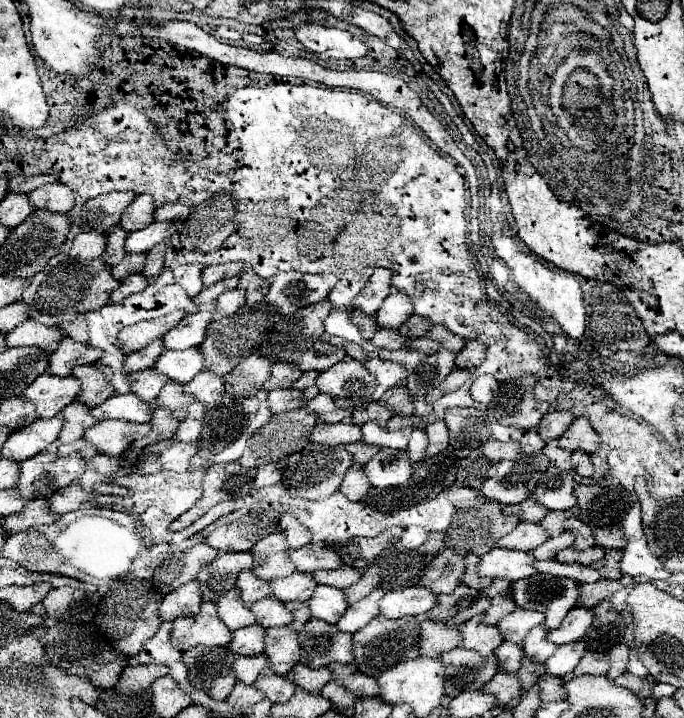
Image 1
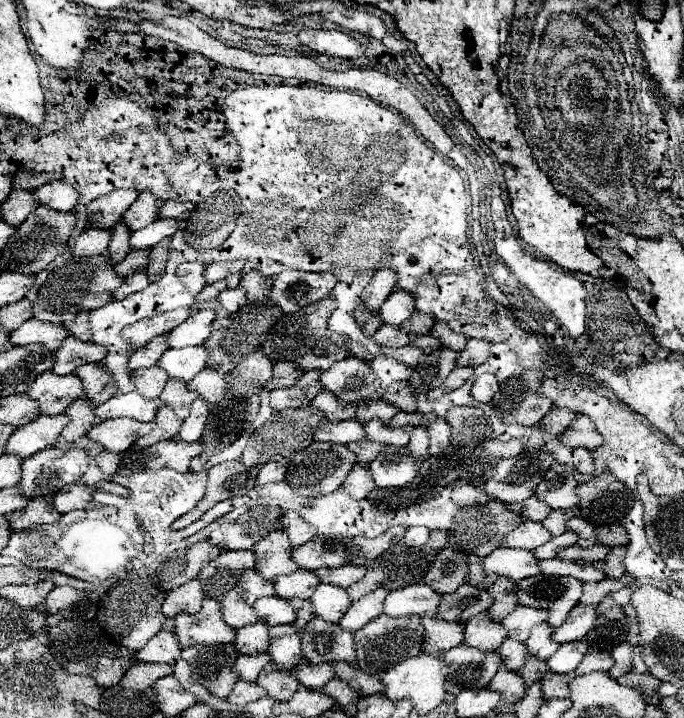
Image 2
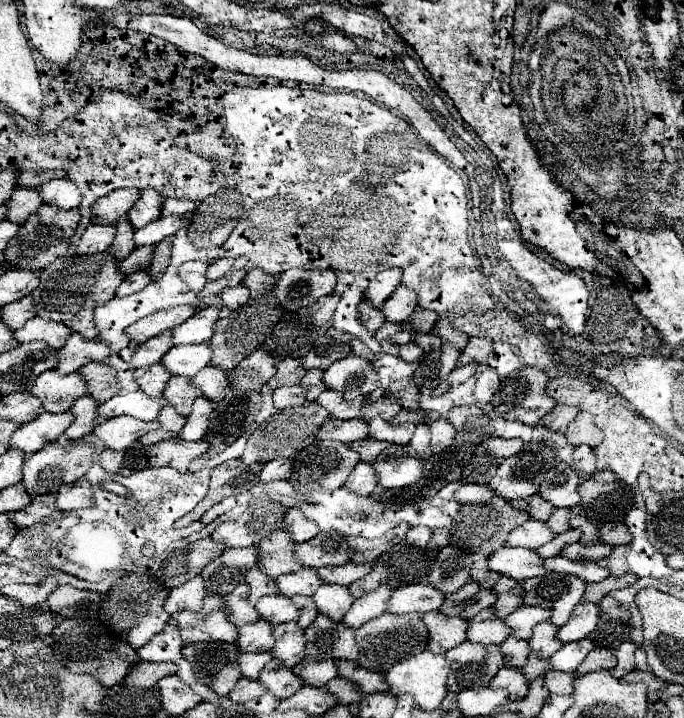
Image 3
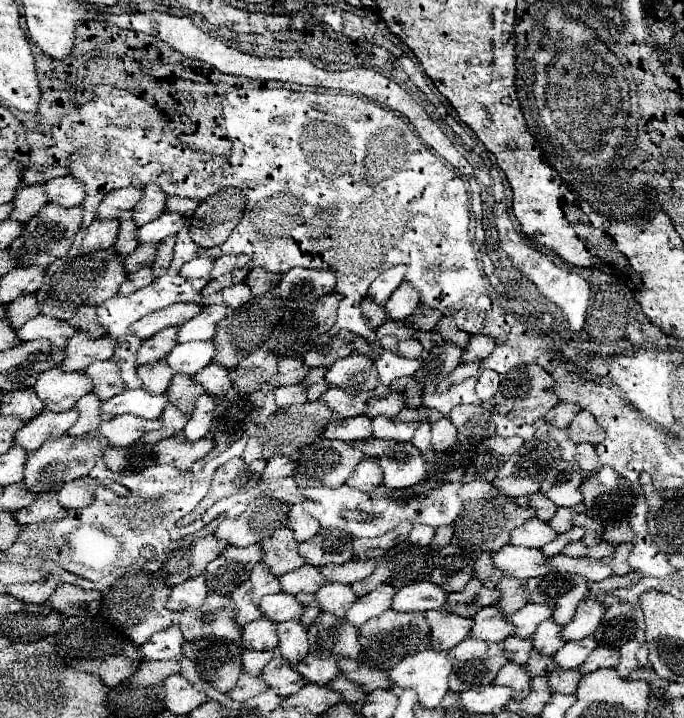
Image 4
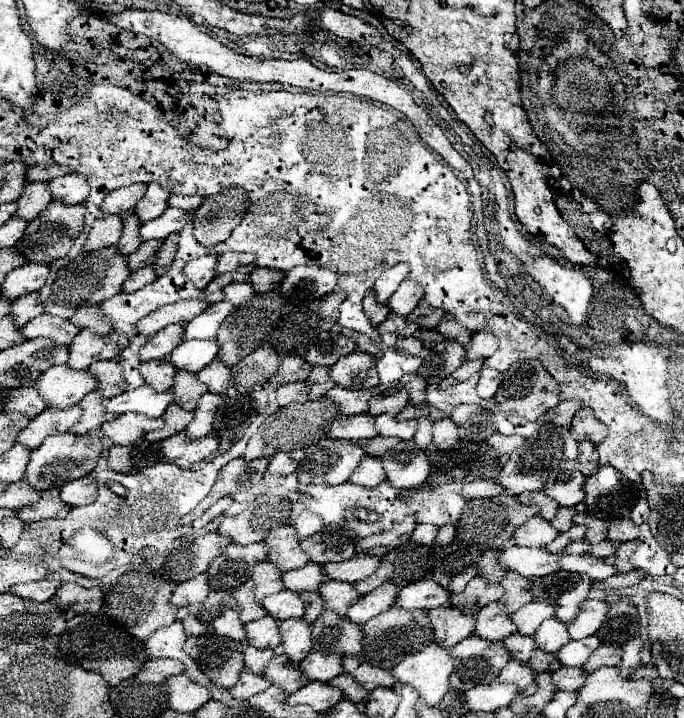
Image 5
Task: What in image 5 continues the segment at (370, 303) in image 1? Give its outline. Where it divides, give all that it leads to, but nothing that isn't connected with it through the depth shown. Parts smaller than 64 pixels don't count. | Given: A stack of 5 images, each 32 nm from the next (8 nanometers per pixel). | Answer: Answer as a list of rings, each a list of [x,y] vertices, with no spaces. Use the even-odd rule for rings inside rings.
[[[400,262],[400,264],[388,268],[388,270],[374,282],[372,290],[374,290],[374,294],[376,294],[376,302],[378,302],[378,304],[386,304],[386,302],[388,302],[388,298],[396,292],[396,288],[400,286],[400,282],[406,278],[408,270],[410,270],[410,266],[408,266],[406,262]]]

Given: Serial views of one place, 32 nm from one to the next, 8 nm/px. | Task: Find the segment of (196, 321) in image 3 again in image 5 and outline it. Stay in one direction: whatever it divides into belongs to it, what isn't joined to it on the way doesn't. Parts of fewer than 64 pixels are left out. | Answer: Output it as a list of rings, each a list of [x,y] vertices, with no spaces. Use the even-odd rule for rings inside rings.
[[[218,302],[218,304],[210,304],[200,316],[196,316],[194,320],[190,320],[184,326],[182,332],[182,340],[210,340],[216,336],[222,320],[232,312],[232,304],[230,302]]]

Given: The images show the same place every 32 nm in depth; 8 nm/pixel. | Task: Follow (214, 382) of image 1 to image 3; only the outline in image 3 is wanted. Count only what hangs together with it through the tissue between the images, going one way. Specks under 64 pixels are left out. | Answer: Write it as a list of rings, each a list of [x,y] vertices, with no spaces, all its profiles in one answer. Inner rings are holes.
[[[214,366],[202,368],[192,378],[192,386],[194,388],[200,388],[202,390],[202,396],[206,400],[212,400],[212,402],[220,402],[228,394],[228,390],[230,390],[228,388],[226,372],[222,372],[220,368],[214,368]]]

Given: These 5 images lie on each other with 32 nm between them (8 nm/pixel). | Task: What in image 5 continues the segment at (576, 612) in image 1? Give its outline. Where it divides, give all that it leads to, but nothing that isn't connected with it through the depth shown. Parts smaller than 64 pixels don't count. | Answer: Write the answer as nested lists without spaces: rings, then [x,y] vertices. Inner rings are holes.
[[[584,600],[584,604],[580,604],[580,612],[576,616],[576,620],[572,620],[568,624],[568,634],[572,640],[580,640],[586,636],[592,636],[598,632],[598,628],[602,626],[602,622],[606,620],[606,612],[608,612],[608,604],[602,600]]]

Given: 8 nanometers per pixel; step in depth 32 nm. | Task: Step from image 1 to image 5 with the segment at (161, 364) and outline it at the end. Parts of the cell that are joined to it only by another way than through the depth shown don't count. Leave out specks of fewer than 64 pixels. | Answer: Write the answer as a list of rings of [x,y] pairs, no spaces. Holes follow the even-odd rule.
[[[188,340],[172,350],[168,362],[178,372],[196,374],[216,358],[216,352],[218,352],[216,340]]]

